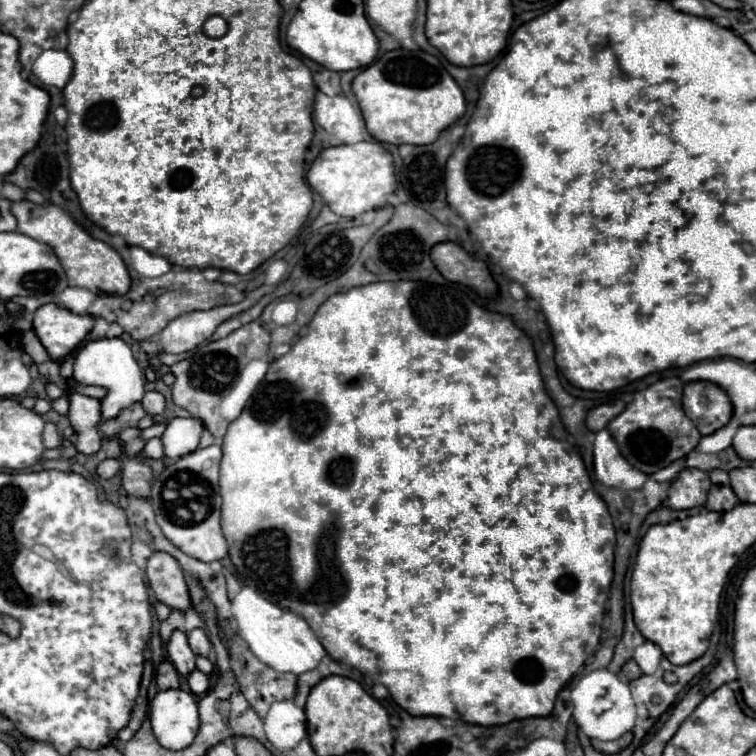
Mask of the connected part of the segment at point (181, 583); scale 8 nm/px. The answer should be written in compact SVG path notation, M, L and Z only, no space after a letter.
M149 567L147 580L159 603L165 603L173 611L185 613L191 609L191 597L189 597L189 585L187 585L185 573L179 571L171 575L173 577L169 577L169 573L161 573L161 569L157 567Z

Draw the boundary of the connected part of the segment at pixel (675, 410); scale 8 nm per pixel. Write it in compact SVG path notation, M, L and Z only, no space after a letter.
M679 377L661 379L651 387L637 391L633 401L625 407L625 411L607 425L623 457L645 475L653 475L655 471L667 467L669 463L685 457L689 451L695 449L695 445L701 439L697 427L683 413L681 395L683 381Z

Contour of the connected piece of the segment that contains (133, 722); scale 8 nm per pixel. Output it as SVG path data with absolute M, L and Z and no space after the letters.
M147 661L147 671L145 671L145 673L147 673L147 677L145 677L145 681L143 681L143 685L141 685L139 697L137 697L135 707L133 707L133 711L131 711L131 719L129 719L127 727L123 727L123 731L119 731L119 735L117 735L121 743L129 741L129 739L139 731L139 727L141 727L145 715L147 715L147 685L149 685L149 673L151 673L151 663L149 663L149 661Z

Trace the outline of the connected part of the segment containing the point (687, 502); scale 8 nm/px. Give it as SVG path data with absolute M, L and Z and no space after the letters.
M683 469L681 475L669 487L669 507L671 509L693 509L707 501L707 491L711 487L709 475L701 469Z

